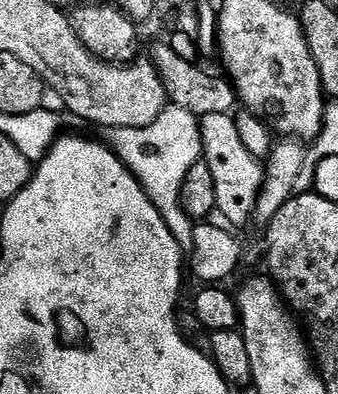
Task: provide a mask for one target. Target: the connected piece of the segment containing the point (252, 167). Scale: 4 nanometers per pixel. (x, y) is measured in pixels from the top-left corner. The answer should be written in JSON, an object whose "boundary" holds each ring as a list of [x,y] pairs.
{"boundary":[[[232,114],[207,115],[200,119],[201,147],[203,159],[211,167],[215,180],[217,209],[223,212],[231,223],[239,229],[244,228],[256,212],[258,193],[262,187],[264,168],[262,164],[245,149],[235,118]]]}

